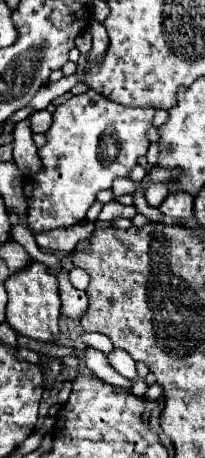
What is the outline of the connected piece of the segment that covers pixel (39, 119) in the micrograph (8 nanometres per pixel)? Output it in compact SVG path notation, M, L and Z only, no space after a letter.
M33 112L29 116L29 126L31 126L31 132L45 134L45 130L49 130L49 126L51 126L51 114L49 112Z

